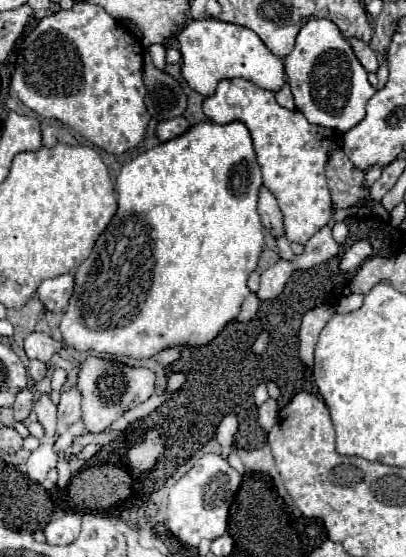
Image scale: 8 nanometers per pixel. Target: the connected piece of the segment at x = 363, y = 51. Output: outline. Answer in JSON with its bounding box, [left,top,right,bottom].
[349,38,377,72]

